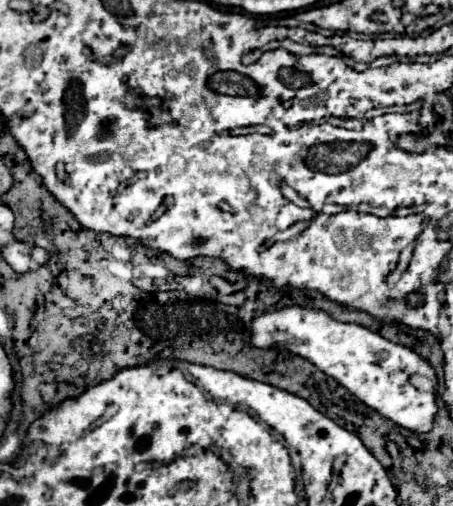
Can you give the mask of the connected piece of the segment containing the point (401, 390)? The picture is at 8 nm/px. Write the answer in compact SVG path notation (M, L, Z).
M282 308L262 314L252 320L250 342L258 348L272 344L292 354L300 354L316 364L324 374L336 378L348 392L362 400L372 410L390 418L398 426L412 432L428 432L436 414L436 374L432 366L416 352L394 344L380 334L358 324L342 324L332 320L320 310L308 308Z

